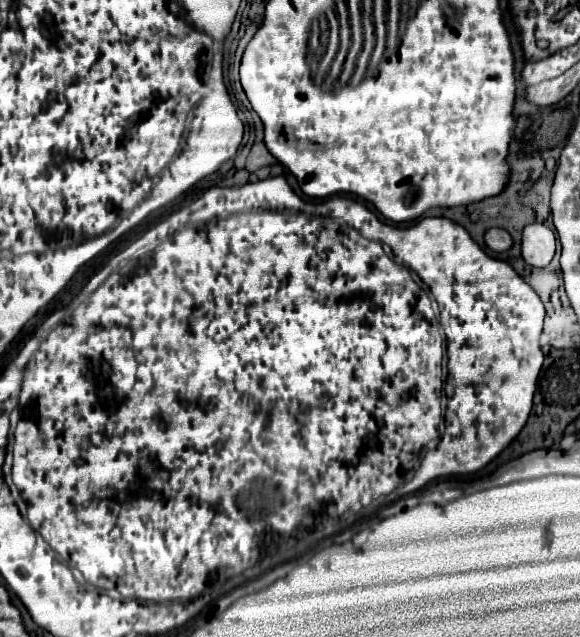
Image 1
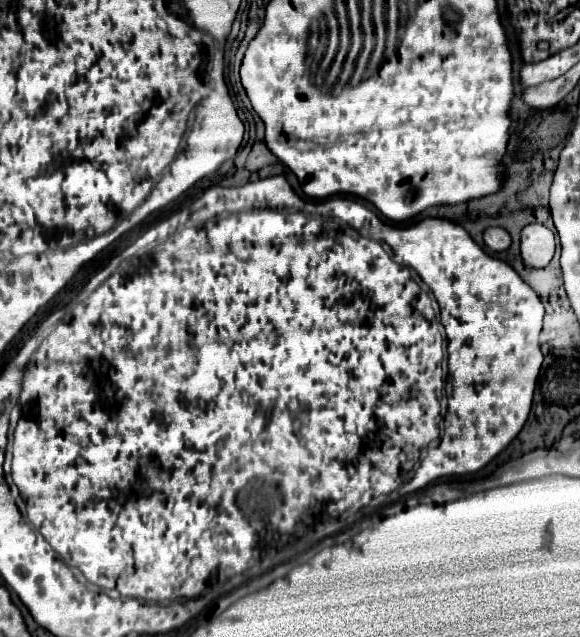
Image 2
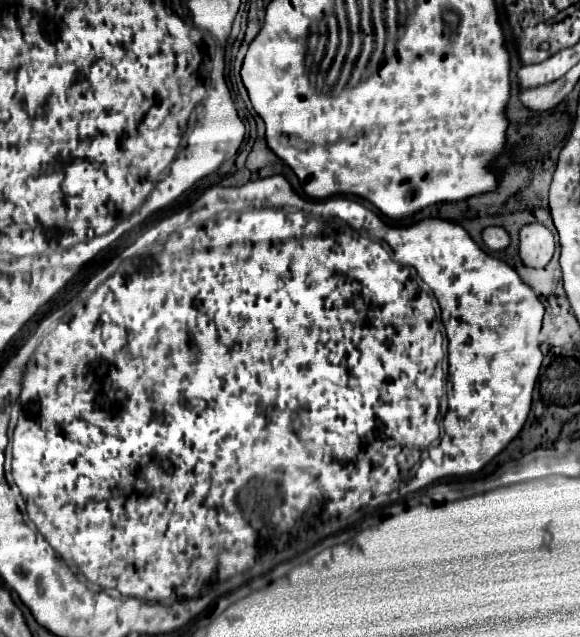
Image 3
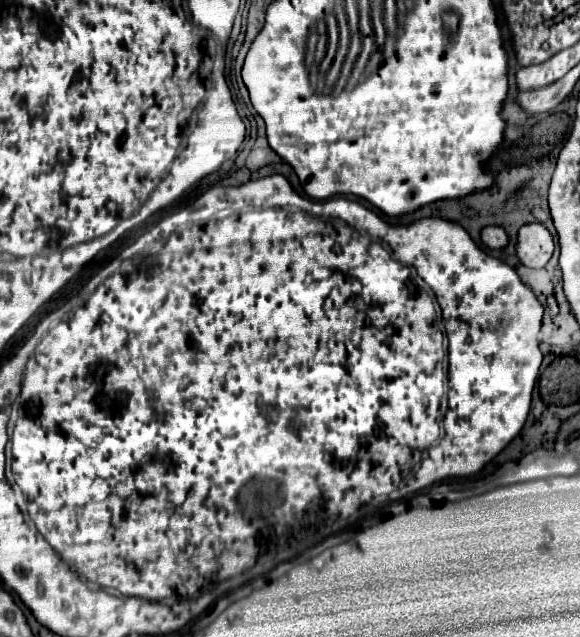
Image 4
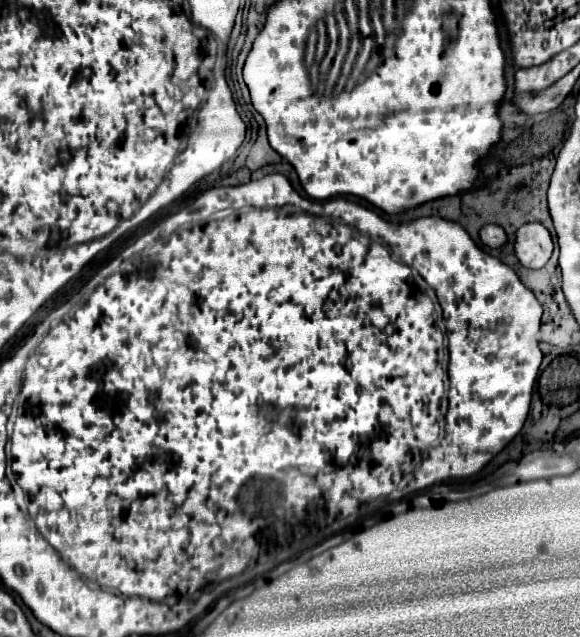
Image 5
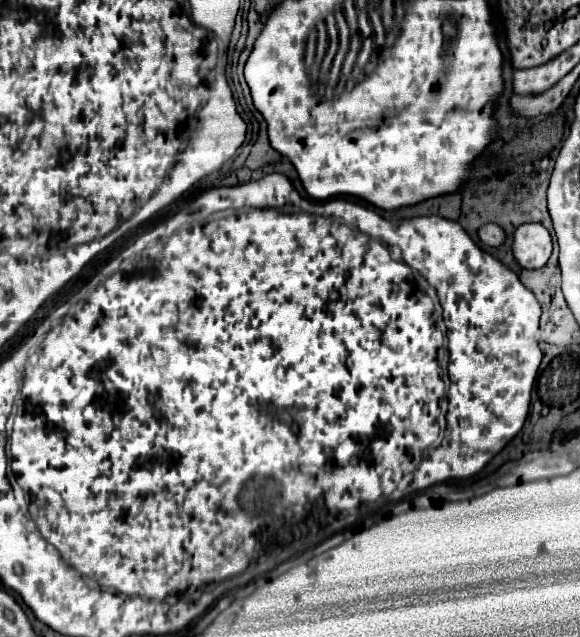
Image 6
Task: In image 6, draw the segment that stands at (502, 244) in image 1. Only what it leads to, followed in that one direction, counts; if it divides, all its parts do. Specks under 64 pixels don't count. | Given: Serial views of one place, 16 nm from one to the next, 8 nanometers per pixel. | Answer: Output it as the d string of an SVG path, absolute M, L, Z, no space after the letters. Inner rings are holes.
M484 224L484 226L480 228L478 236L480 236L480 240L482 240L486 246L492 246L492 248L498 248L498 246L504 242L504 238L506 238L504 230L502 230L498 224Z

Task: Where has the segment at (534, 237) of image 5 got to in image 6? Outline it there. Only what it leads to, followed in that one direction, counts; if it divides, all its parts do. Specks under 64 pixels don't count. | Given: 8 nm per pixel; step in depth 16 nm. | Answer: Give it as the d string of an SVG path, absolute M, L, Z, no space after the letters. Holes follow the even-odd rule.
M522 224L514 232L514 256L524 268L542 268L552 254L550 232L542 224Z

